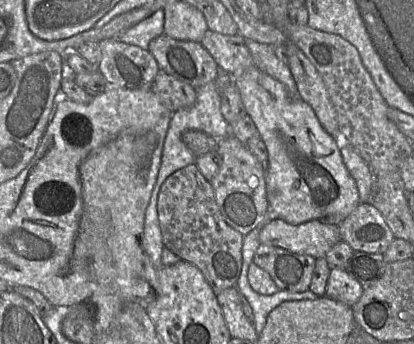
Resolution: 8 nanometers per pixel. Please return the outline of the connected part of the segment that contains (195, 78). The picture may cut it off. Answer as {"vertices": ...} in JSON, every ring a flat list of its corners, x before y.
{"vertices":[[162,34,149,43,147,50,161,70,195,89,214,83,220,70,214,58,200,42,178,40]]}

